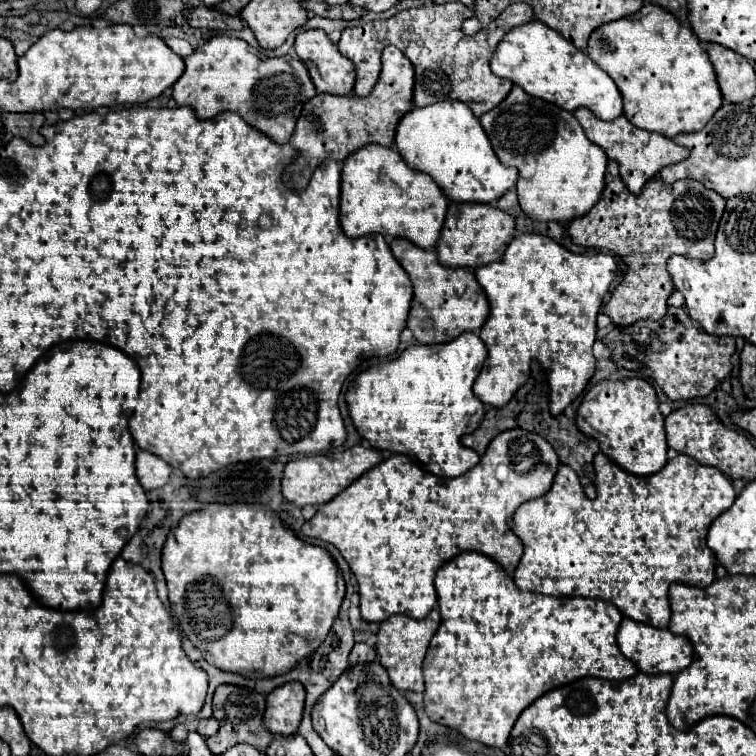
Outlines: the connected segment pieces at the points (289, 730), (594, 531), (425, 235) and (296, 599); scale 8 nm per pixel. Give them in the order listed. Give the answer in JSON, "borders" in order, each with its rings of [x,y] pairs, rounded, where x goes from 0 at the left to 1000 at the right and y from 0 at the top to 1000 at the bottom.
{"borders":[[[[380,902],[364,910],[353,921],[353,937],[348,947],[348,958],[358,971],[388,974],[398,958],[403,929],[403,910],[396,902]]],[[[798,598],[787,603],[784,616],[790,643],[786,661],[771,653],[766,632],[753,616],[739,616],[729,648],[713,659],[697,661],[679,677],[673,698],[684,712],[689,712],[694,725],[679,767],[687,780],[697,783],[795,791],[800,796],[811,796],[821,812],[840,823],[882,831],[888,820],[882,788],[885,775],[890,770],[903,770],[933,778],[946,767],[946,735],[935,725],[933,709],[940,690],[972,664],[975,653],[967,635],[948,619],[930,616],[906,601],[896,601],[877,616],[877,622],[853,632],[821,622]]],[[[483,193],[464,204],[451,222],[451,270],[448,296],[462,315],[485,310],[507,310],[538,315],[560,331],[578,323],[591,280],[591,262],[583,249],[557,228],[536,217],[522,196]]],[[[276,667],[269,675],[247,680],[237,690],[237,696],[221,709],[221,717],[216,722],[216,757],[218,757],[218,770],[221,770],[221,778],[224,778],[226,807],[229,807],[231,817],[237,820],[237,828],[242,833],[242,839],[255,849],[258,857],[266,860],[269,870],[276,878],[282,878],[284,884],[298,886],[298,889],[311,889],[311,892],[327,894],[332,899],[348,899],[348,897],[377,892],[385,884],[390,884],[390,878],[396,873],[401,873],[409,865],[414,865],[425,854],[430,841],[435,839],[435,833],[440,828],[440,820],[448,812],[448,802],[454,796],[454,788],[456,788],[454,767],[451,767],[446,746],[440,743],[435,730],[430,725],[411,722],[411,720],[403,720],[401,714],[396,714],[369,688],[369,683],[361,675],[356,675],[353,669],[345,669],[345,667],[308,667],[308,669]]]]}

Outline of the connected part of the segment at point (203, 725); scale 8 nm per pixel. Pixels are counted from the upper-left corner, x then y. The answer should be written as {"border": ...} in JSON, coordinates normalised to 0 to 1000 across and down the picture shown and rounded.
{"border":[[[274,950],[274,952],[263,952],[263,960],[261,960],[261,968],[266,971],[266,974],[282,974],[282,971],[287,971],[287,966],[290,966],[290,955],[284,952],[284,950]]]}

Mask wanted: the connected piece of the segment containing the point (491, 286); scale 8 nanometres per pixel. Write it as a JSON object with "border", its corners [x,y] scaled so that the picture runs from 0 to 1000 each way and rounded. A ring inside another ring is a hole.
{"border":[[[716,310],[681,312],[663,344],[631,354],[628,365],[647,394],[649,415],[634,437],[647,471],[626,508],[626,521],[639,534],[668,537],[700,501],[702,476],[713,476],[729,516],[726,542],[739,550],[787,492],[782,463],[790,439],[787,421],[813,362],[811,339],[758,336]]]}

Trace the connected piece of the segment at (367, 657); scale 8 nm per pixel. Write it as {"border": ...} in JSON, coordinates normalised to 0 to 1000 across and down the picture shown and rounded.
{"border":[[[470,852],[464,865],[462,865],[462,881],[472,881],[472,878],[491,878],[499,873],[496,857],[485,854],[485,852]]]}

